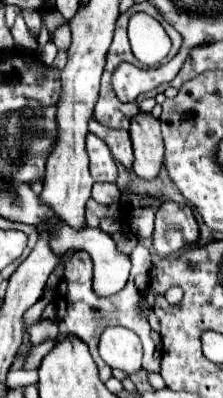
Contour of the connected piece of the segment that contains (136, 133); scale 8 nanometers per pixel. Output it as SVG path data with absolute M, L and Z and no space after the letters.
M148 113L132 119L130 137L134 145L134 173L146 181L158 177L164 159L160 121Z

